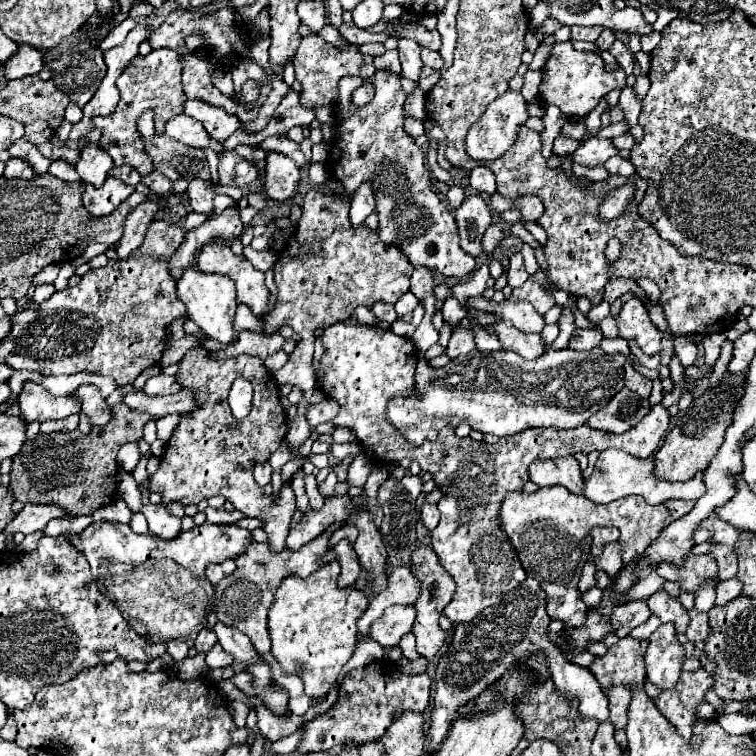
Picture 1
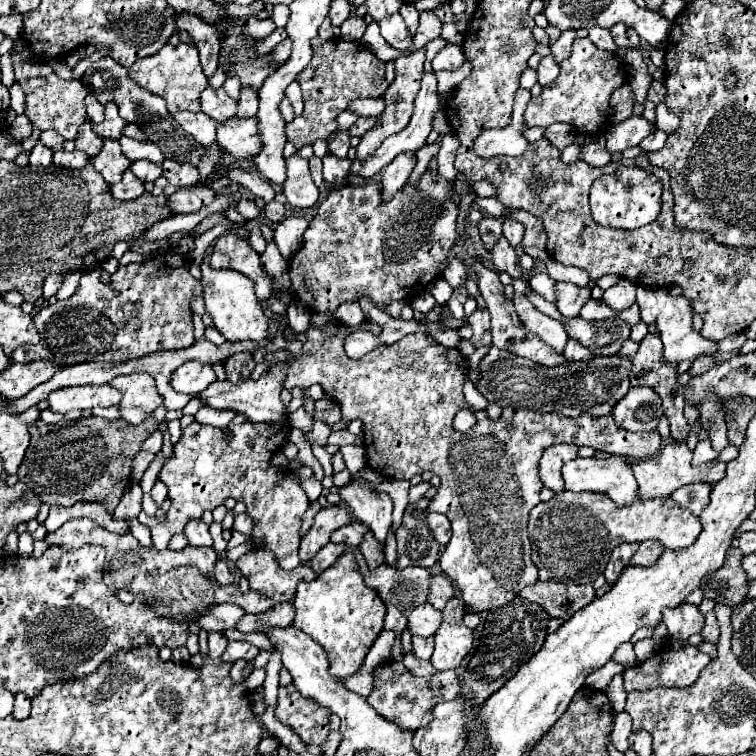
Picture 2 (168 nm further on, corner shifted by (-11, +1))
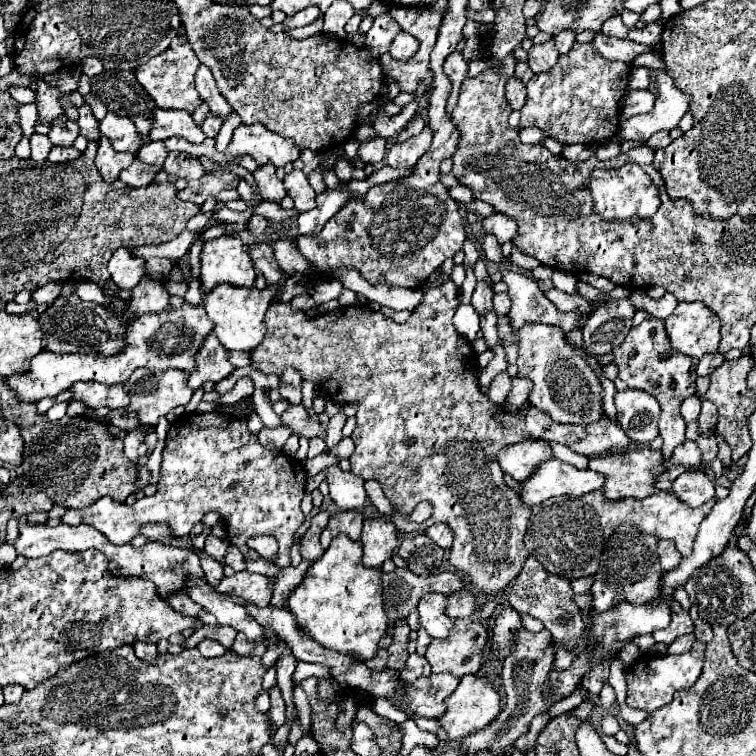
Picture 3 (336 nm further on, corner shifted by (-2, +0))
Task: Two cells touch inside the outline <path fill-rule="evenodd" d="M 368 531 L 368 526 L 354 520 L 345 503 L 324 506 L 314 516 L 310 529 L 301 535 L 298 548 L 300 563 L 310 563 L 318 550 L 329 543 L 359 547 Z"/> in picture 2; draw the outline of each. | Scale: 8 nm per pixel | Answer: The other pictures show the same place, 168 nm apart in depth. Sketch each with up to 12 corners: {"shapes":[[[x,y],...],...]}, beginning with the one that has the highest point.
{"shapes":[[[341,502],[324,506],[301,535],[300,563],[310,563],[335,530],[354,518]],[[354,520],[335,530],[330,541],[360,546],[368,526]]]}

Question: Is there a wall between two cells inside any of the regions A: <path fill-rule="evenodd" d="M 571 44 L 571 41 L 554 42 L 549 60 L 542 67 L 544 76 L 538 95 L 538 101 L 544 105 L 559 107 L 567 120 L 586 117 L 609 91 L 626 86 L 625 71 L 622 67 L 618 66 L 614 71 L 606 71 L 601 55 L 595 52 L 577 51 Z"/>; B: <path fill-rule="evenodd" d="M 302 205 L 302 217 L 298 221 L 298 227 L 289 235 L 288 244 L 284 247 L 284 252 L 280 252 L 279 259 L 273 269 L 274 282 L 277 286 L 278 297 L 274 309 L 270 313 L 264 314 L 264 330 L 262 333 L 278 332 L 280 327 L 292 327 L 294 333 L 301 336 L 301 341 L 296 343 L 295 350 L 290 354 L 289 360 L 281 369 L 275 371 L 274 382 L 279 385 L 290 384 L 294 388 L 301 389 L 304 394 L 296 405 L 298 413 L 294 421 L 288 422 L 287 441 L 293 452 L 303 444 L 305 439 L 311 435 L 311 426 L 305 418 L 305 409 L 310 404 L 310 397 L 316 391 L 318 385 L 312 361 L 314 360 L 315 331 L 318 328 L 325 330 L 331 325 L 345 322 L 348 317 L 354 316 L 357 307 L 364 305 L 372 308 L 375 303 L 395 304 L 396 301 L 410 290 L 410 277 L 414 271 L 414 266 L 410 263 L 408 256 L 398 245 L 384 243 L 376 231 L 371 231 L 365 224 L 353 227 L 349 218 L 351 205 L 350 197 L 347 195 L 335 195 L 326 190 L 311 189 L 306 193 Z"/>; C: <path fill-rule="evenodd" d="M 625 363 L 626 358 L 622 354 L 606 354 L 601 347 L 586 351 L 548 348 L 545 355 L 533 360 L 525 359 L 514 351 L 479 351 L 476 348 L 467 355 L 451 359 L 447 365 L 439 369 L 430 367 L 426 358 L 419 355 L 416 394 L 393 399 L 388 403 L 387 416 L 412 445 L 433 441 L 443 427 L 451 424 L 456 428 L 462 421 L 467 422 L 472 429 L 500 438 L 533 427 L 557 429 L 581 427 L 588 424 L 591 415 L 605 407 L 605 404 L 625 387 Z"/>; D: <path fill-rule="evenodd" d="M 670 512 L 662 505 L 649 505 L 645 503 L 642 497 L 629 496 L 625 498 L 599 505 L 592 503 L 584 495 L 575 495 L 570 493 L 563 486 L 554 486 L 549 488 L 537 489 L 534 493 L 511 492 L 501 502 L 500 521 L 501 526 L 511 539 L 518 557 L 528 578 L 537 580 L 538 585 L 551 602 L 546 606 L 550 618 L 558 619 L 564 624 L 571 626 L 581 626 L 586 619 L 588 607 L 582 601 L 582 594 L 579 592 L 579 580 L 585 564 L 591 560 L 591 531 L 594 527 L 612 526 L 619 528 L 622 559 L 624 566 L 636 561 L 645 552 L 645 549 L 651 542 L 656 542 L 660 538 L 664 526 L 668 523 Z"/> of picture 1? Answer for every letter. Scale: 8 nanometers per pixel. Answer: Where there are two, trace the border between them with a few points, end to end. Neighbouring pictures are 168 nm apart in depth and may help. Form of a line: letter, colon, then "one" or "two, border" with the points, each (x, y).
A: one
B: one
C: one
D: one

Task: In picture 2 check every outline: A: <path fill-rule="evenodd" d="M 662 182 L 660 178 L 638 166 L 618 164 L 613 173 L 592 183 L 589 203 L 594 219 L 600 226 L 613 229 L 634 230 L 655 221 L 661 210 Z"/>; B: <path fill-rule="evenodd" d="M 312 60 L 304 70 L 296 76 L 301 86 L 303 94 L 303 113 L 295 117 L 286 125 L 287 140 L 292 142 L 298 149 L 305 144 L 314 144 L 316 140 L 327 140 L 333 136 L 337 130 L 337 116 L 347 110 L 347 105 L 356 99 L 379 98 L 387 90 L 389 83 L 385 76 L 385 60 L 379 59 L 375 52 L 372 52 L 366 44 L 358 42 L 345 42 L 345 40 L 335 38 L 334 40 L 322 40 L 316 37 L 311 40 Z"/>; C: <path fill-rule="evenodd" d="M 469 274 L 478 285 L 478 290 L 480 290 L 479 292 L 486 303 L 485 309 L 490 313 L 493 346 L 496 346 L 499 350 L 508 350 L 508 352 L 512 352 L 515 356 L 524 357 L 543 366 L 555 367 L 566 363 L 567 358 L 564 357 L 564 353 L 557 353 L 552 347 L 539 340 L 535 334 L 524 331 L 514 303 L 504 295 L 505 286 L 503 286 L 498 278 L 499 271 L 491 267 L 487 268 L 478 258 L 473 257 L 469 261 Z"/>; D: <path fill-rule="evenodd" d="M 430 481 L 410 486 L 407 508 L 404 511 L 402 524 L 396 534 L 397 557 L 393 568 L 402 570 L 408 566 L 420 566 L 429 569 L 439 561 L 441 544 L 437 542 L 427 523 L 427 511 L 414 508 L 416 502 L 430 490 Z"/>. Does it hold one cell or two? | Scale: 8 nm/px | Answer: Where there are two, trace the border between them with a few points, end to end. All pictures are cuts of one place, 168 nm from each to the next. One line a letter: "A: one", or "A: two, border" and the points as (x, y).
A: one
B: one
C: one
D: one

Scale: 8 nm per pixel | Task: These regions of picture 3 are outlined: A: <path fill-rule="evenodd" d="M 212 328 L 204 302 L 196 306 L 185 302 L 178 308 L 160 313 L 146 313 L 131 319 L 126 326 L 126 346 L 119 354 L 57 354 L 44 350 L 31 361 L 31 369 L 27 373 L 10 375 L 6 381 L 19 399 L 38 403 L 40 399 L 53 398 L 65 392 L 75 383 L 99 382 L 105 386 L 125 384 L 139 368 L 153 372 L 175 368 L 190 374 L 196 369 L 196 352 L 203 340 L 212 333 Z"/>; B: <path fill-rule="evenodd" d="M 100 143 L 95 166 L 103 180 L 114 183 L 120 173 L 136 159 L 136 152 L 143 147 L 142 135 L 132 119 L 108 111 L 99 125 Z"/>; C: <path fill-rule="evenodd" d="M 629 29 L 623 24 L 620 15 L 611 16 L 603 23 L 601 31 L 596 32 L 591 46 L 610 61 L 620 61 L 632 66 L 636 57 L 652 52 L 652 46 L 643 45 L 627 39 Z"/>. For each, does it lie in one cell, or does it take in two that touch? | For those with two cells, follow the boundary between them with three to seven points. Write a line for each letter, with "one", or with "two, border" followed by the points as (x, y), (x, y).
A: one
B: two, border (100, 136), (104, 136), (117, 151), (127, 151), (135, 155)
C: two, border (600, 32), (610, 36), (626, 38)

